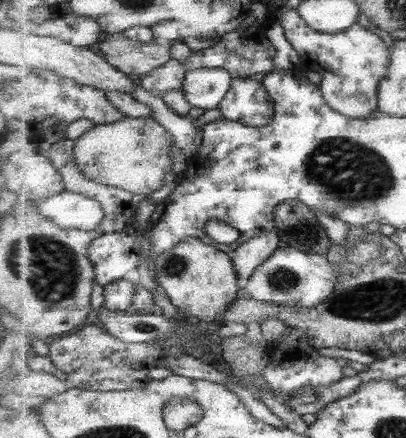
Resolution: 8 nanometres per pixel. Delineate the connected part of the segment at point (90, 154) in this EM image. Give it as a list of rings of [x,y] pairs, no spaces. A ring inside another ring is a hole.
[[[132,118],[124,119],[112,124],[93,125],[83,135],[75,140],[76,165],[90,179],[100,181],[108,186],[123,188],[132,194],[144,194],[150,196],[152,192],[160,190],[164,186],[164,178],[174,170],[172,160],[172,146],[176,145],[174,135],[156,119]]]

